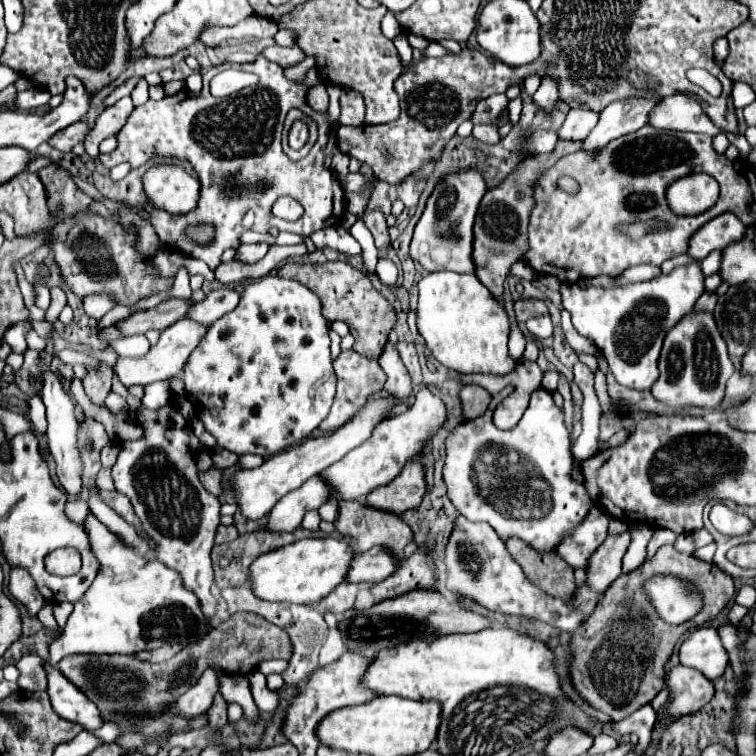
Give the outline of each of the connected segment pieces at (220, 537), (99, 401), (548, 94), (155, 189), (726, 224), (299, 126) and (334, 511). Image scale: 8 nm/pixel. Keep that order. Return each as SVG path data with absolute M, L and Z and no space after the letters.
M219 525L219 529L217 529L217 537L215 537L215 543L217 545L221 545L221 543L229 543L229 541L233 541L233 539L237 539L239 537L239 533L237 533L237 529L233 527L233 525Z
M103 363L99 369L89 369L83 379L83 387L91 403L105 407L105 399L109 395L109 365Z
M547 75L543 77L541 81L541 87L537 89L537 93L533 95L533 101L537 105L539 111L543 111L545 115L551 115L553 113L553 107L557 103L559 95L557 95L557 83L555 83L555 77Z
M159 165L143 175L145 193L153 199L159 209L169 213L187 213L197 207L199 201L199 179L185 173L183 167Z
M721 213L719 217L705 223L689 239L689 255L697 261L705 259L715 249L725 249L727 245L741 241L747 233L747 225L735 213Z
M297 121L289 131L289 145L291 149L301 149L305 143L307 143L307 125L303 121Z
M331 500L327 503L323 504L319 509L318 512L320 514L321 519L333 523L338 515L338 506L337 502Z

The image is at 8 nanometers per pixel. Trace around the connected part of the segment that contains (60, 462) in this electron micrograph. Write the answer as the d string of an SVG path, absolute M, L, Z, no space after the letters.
M45 367L45 373L43 373L43 387L41 387L41 399L47 407L47 421L49 421L49 427L47 427L47 439L49 439L49 449L57 461L57 475L61 479L61 485L63 489L69 493L69 495L77 495L83 487L83 481L81 481L81 473L83 473L83 463L79 459L79 451L77 451L77 419L75 419L75 405L71 403L71 397L67 391L63 391L63 385L61 385L61 379L57 375L53 375L47 367Z

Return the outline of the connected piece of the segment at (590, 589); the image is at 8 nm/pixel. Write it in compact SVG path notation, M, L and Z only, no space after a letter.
M619 533L609 535L603 545L593 553L589 561L589 573L587 573L587 585L579 587L569 607L579 607L585 601L595 601L599 593L603 593L615 577L621 575L621 559L631 543L631 533Z

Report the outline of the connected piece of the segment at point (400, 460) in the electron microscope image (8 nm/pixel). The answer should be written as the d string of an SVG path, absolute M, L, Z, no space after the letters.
M421 387L411 409L381 421L381 425L377 425L377 429L365 443L349 451L343 459L339 459L335 465L331 465L321 473L321 477L327 479L335 491L333 499L335 501L365 499L373 489L393 481L403 471L407 461L421 457L425 445L431 443L431 439L439 433L445 421L447 421L445 403L437 395L433 395L427 387Z

